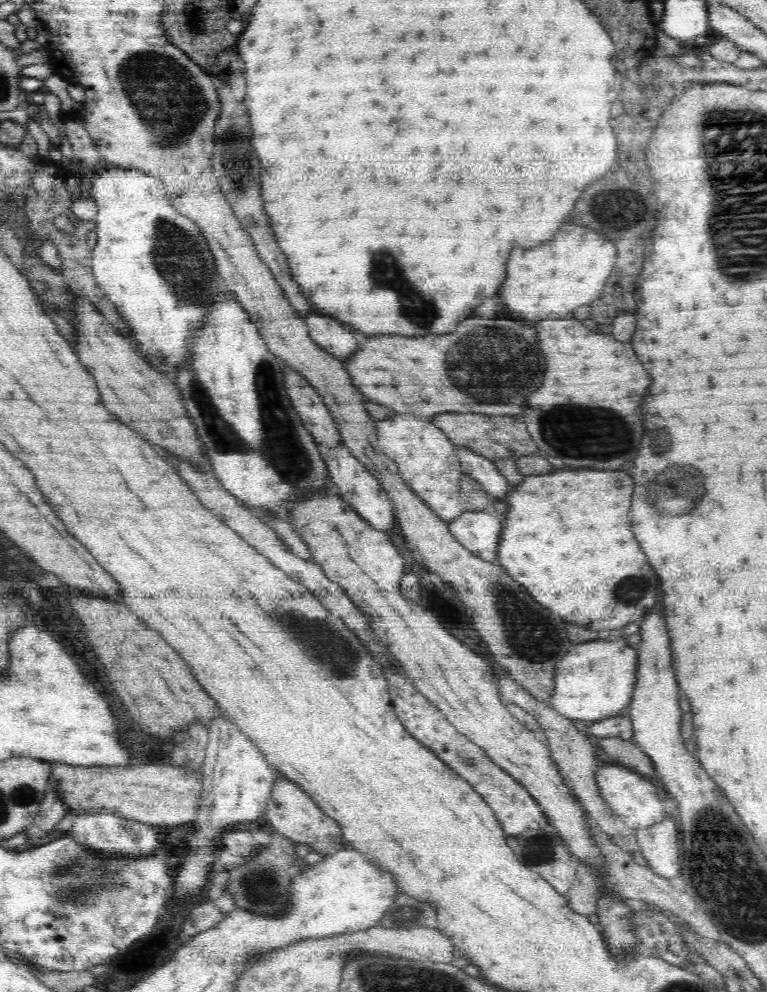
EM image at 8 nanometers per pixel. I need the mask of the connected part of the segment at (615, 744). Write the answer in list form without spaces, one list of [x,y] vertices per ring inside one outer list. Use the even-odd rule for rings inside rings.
[[[618,737],[601,738],[600,746],[612,760],[616,760],[623,767],[633,769],[640,775],[655,772],[650,757],[633,740],[622,740]]]

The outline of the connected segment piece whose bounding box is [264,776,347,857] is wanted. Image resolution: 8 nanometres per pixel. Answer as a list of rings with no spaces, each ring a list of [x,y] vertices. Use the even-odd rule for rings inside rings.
[[[280,776],[274,782],[270,798],[265,808],[265,818],[274,832],[292,839],[295,843],[304,843],[310,850],[328,856],[347,846],[343,840],[340,825],[330,818],[296,783]]]

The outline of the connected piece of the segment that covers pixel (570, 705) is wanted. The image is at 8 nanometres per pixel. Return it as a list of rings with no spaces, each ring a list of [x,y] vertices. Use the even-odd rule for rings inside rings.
[[[623,637],[582,642],[557,662],[555,685],[546,702],[570,720],[595,722],[625,714],[635,687],[637,662],[637,650],[627,645]]]

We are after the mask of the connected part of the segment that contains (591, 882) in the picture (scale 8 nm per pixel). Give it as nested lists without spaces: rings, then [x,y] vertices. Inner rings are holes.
[[[589,819],[586,822],[590,827],[590,835],[594,839],[594,845],[600,849],[604,862],[602,862],[602,866],[596,866],[596,868],[581,863],[577,866],[577,882],[573,884],[568,893],[564,894],[568,899],[568,906],[570,906],[572,912],[582,916],[595,913],[598,906],[598,897],[601,897],[600,892],[610,891],[612,895],[616,895],[621,899],[643,900],[644,902],[656,904],[656,906],[666,911],[670,910],[672,914],[687,922],[694,931],[697,931],[700,937],[721,941],[720,933],[710,917],[694,902],[694,899],[687,892],[676,890],[674,886],[670,885],[668,879],[658,876],[650,866],[638,865],[634,862],[630,852],[622,850],[597,824]]]

